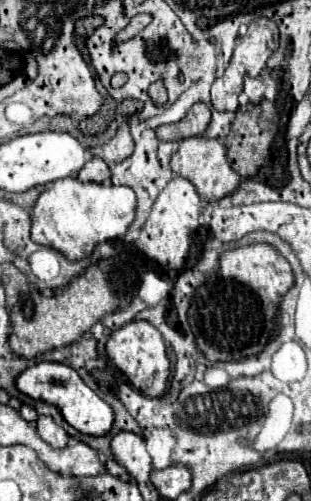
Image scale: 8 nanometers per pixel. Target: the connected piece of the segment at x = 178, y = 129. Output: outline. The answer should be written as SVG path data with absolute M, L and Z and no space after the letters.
M195 103L181 121L161 125L157 127L155 133L161 141L181 141L185 137L201 135L209 125L209 121L211 121L211 109L205 103Z

